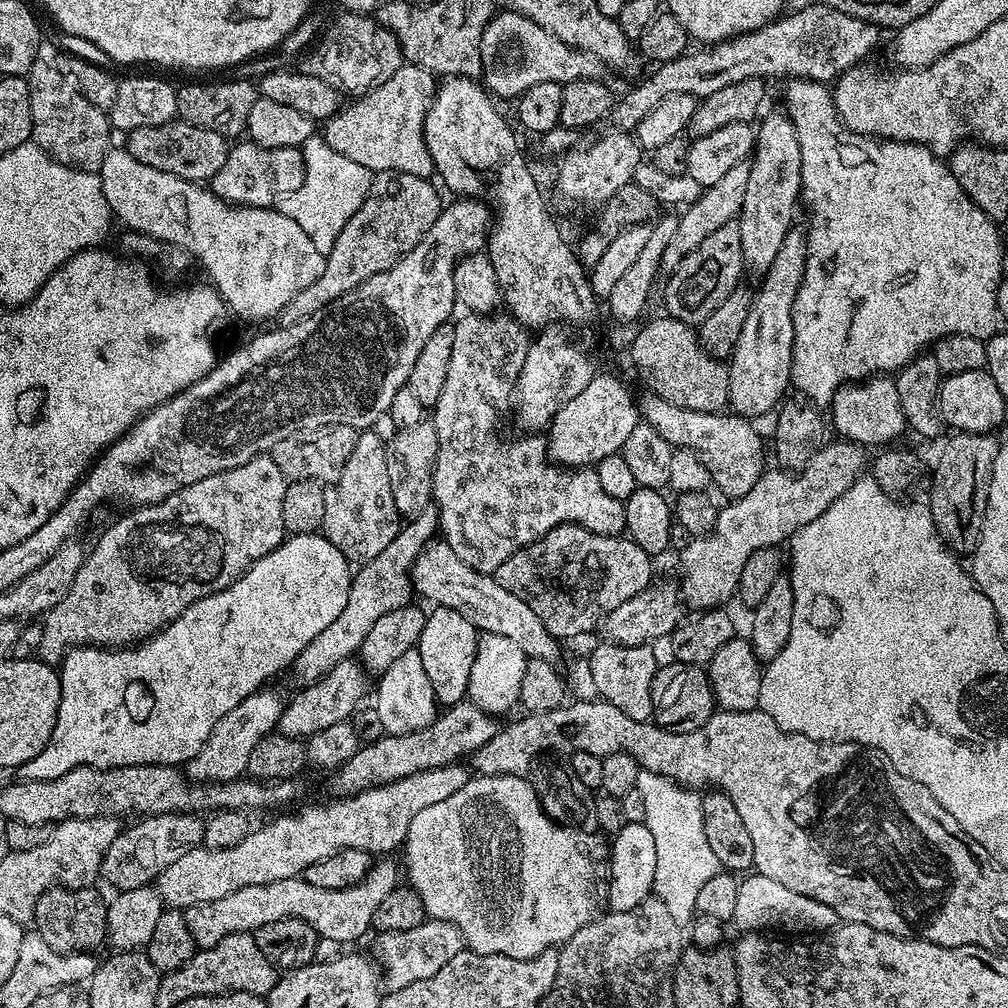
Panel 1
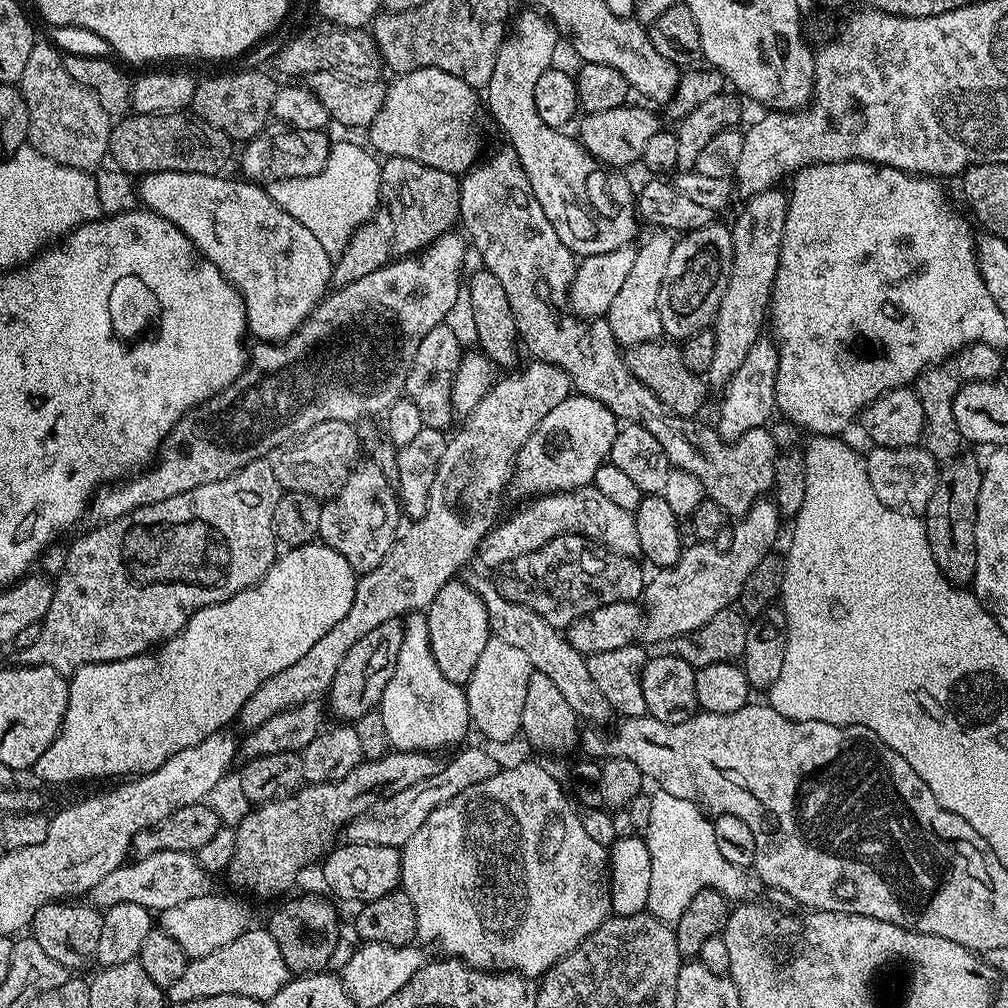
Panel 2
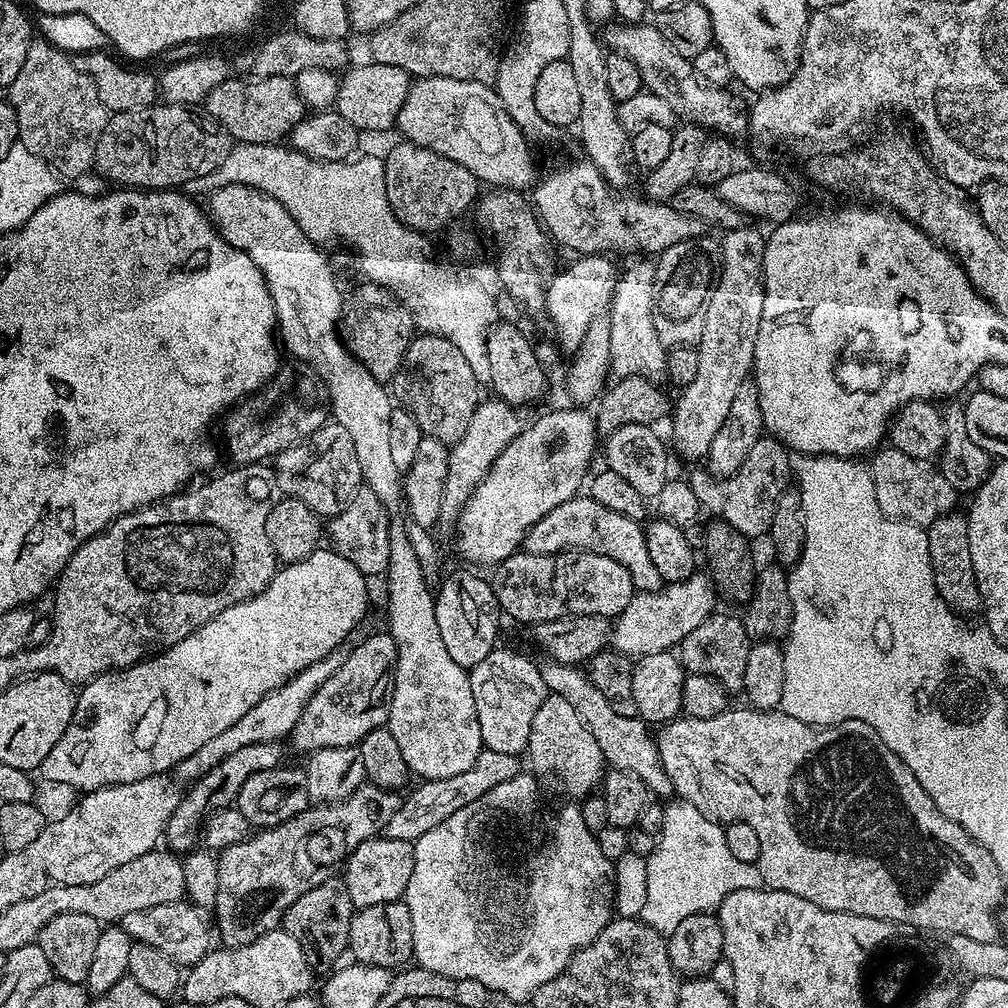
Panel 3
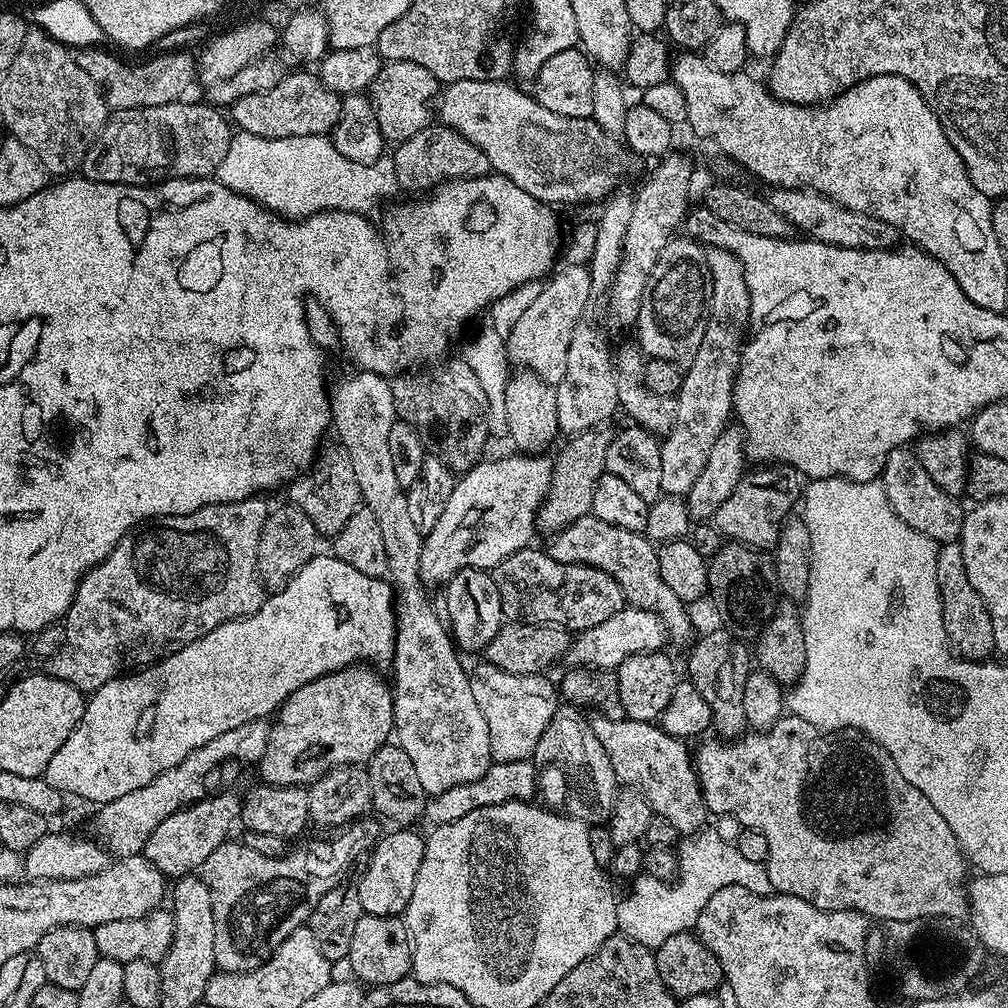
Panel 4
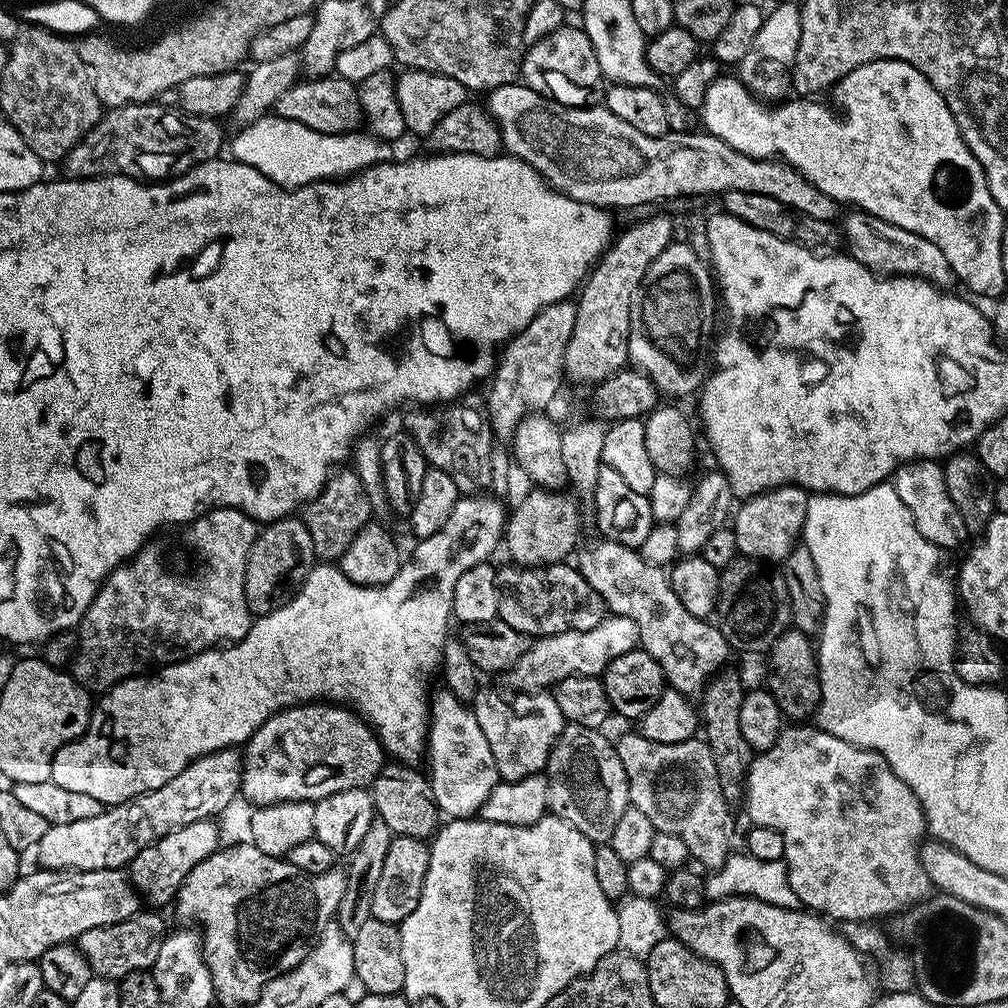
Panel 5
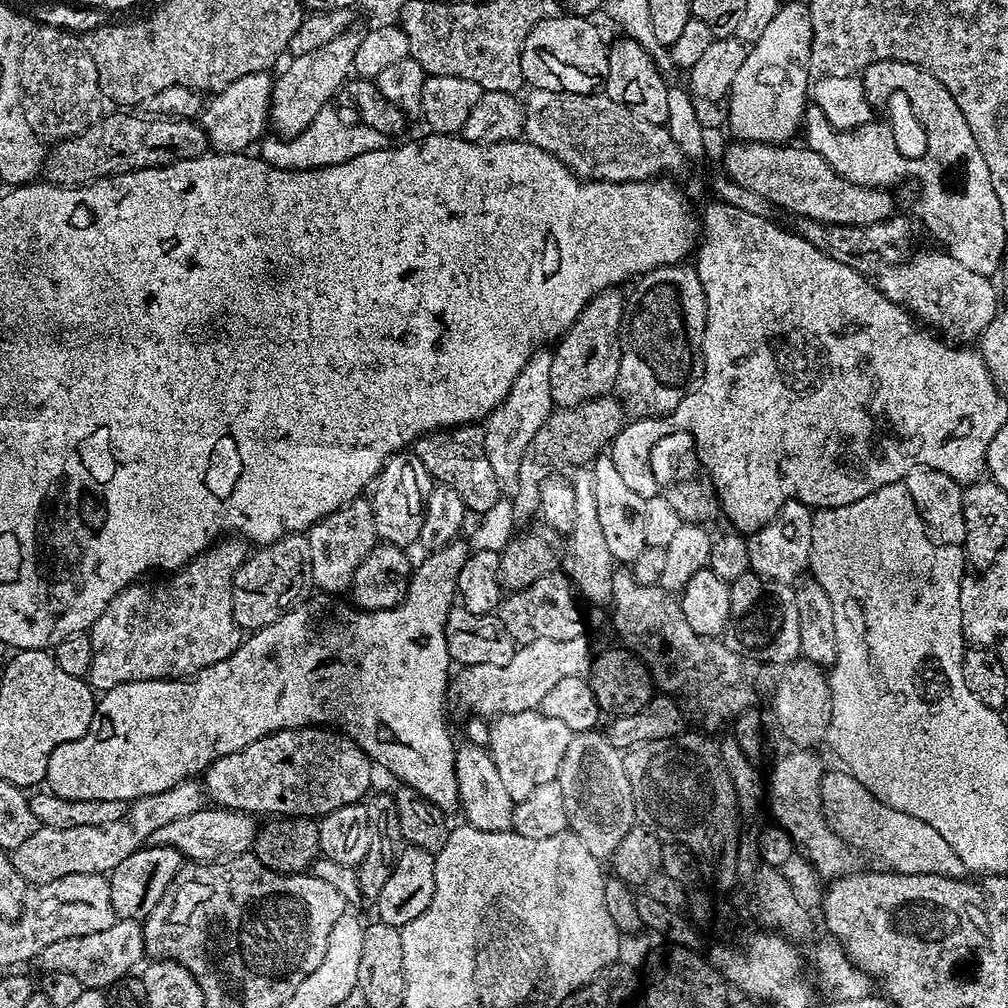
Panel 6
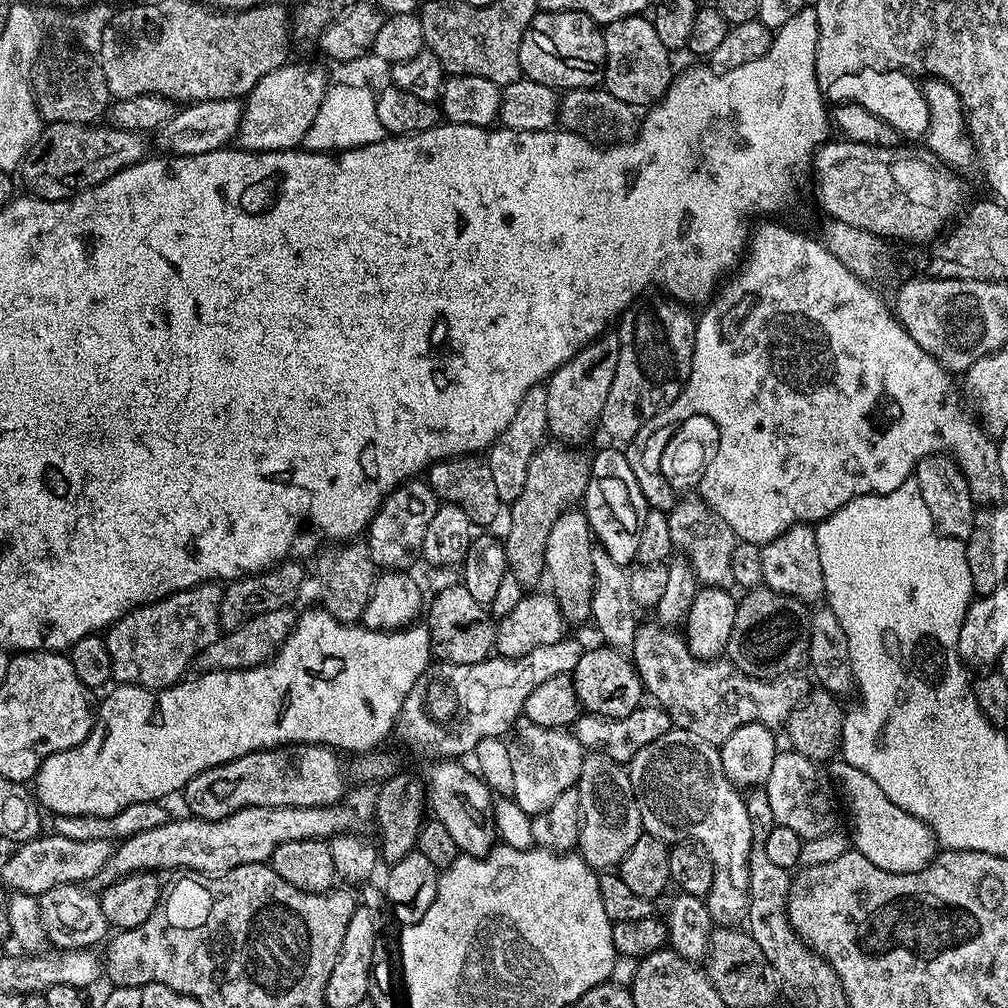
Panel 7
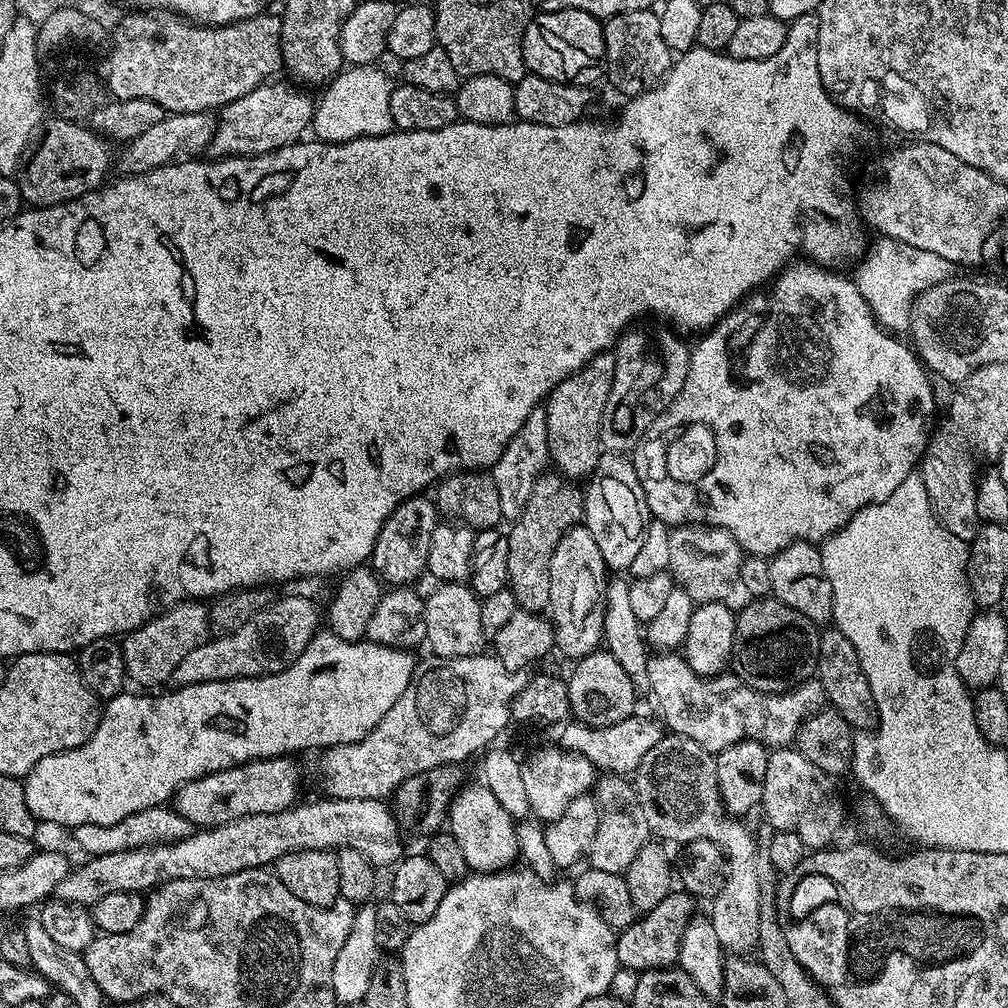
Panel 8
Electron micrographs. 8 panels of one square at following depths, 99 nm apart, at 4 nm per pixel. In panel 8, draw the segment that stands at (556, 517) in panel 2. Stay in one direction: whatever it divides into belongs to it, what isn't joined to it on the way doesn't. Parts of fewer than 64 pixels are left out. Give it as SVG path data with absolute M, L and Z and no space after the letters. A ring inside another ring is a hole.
M656 654L649 659L648 692L656 699L664 715L663 727L669 733L690 738L702 750L713 754L740 740L753 740L769 750L789 747L802 725L826 708L824 687L818 678L802 682L787 692L759 692L747 688L731 674L696 676L680 654Z

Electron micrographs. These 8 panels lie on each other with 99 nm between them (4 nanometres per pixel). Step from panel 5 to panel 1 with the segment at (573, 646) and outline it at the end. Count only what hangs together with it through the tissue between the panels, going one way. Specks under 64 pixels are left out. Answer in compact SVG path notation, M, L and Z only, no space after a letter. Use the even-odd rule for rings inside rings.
M840 438L837 441L837 444L828 442L821 446L810 458L810 462L797 472L765 470L758 478L758 482L754 482L754 486L750 486L750 490L746 490L746 494L729 499L725 503L728 505L725 508L723 505L717 511L716 521L708 535L693 538L690 546L682 549L679 556L680 568L684 571L684 577L678 580L678 588L682 593L683 603L689 609L716 610L724 606L731 596L733 599L737 595L742 578L742 566L746 566L746 558L750 558L750 554L754 554L754 550L783 545L783 540L784 543L791 541L799 528L822 515L862 475L866 468L866 460L864 464L865 449L847 438Z

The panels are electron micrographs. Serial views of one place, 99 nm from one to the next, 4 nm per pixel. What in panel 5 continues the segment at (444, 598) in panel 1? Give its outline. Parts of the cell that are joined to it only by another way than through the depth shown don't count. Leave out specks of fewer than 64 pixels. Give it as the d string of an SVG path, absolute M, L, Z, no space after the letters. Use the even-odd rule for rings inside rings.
M632 730L621 740L615 741L618 758L622 758L622 770L626 770L628 802L631 807L642 810L646 818L656 827L657 832L678 834L686 842L689 857L705 864L708 870L721 868L730 855L728 849L728 808L729 801L722 794L718 770L703 739L693 738L686 742L650 742L639 731Z

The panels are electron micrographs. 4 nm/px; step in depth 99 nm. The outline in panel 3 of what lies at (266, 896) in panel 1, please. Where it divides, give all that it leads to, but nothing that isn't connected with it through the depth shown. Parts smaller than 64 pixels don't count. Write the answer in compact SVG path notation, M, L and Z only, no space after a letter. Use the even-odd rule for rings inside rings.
M187 899L162 902L162 906L150 906L150 910L134 910L118 921L118 926L133 942L154 946L154 950L162 950L166 958L181 966L197 964L218 944L218 929L213 913Z

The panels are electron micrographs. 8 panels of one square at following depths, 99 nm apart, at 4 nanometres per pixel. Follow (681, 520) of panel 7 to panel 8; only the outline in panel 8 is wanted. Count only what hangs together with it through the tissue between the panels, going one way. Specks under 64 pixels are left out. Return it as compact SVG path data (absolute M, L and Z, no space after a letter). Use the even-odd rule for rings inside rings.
M676 526L669 531L668 537L670 538L670 566L668 567L668 571L672 573L675 587L685 591L692 599L693 605L718 603L727 608L739 610L745 608L747 604L752 603L754 598L750 594L750 590L746 590L746 585L742 582L742 562L746 553L743 548L738 546L735 538L729 532L725 531L724 528L713 528L711 526Z

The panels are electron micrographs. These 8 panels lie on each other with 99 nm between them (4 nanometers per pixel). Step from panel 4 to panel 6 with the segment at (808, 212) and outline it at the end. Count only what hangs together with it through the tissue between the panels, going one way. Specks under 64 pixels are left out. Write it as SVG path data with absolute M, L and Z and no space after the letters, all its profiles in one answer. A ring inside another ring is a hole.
M917 251L898 264L887 265L874 283L883 296L908 309L921 325L935 330L945 341L979 341L998 311L993 281L982 274L974 274L974 270L966 270L958 258L947 252L936 251Z

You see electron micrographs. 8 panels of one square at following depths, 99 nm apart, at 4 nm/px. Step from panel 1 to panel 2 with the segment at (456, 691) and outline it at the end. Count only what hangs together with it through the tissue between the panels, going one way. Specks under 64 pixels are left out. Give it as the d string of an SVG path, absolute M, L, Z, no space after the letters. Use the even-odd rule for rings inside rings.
M453 578L449 584L442 586L438 594L434 594L434 602L426 609L430 626L430 650L434 654L434 662L438 662L438 670L450 682L461 686L467 685L468 679L474 674L474 666L486 650L486 642L490 639L488 631L488 615L482 598L467 583Z

